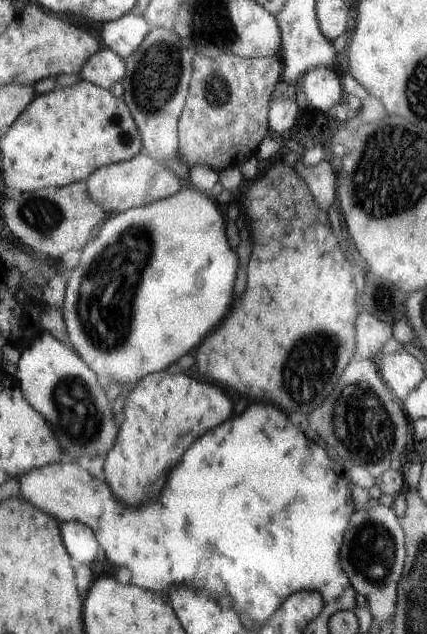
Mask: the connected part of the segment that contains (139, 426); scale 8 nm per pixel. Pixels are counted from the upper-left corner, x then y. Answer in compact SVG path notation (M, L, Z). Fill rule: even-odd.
M169 371L149 375L127 397L127 409L125 409L127 419L121 427L119 441L117 441L115 449L105 457L108 475L106 481L114 489L115 495L120 500L125 501L127 499L127 503L135 503L135 507L149 503L153 497L159 497L161 491L167 487L169 475L179 465L185 451L199 437L203 437L207 431L211 431L211 429L223 425L225 421L229 421L233 417L233 413L235 413L233 399L217 385L195 379L195 377L191 377L183 371L179 375L171 375Z

